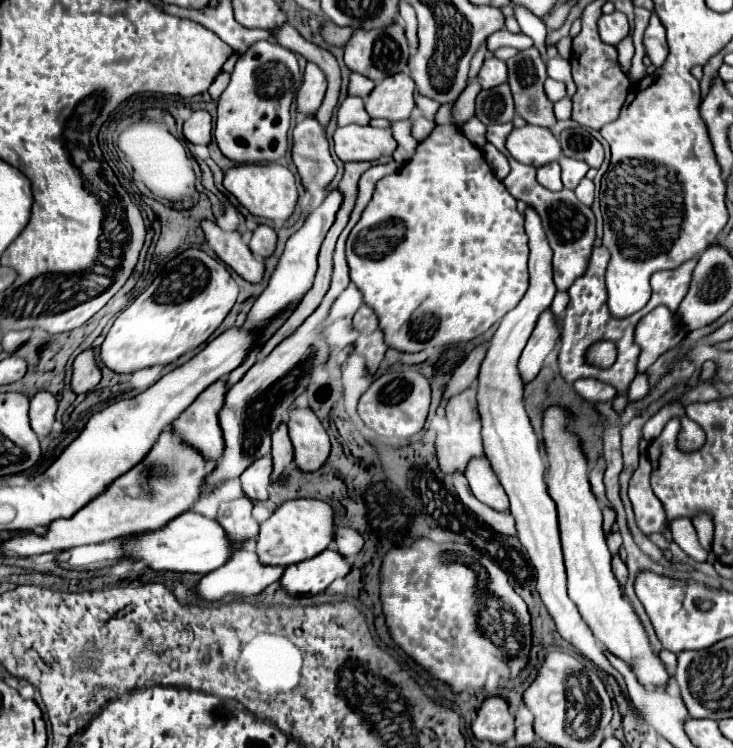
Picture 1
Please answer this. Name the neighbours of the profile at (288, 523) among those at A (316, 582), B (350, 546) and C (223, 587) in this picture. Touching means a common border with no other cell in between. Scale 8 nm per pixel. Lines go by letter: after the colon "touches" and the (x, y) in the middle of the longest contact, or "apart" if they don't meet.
A: touches (308, 558)
B: touches (333, 537)
C: touches (262, 562)

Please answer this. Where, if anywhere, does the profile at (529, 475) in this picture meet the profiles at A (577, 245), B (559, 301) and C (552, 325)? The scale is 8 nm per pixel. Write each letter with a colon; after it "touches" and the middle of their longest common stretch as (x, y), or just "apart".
A: touches (548, 243)
B: touches (552, 300)
C: touches (526, 344)

